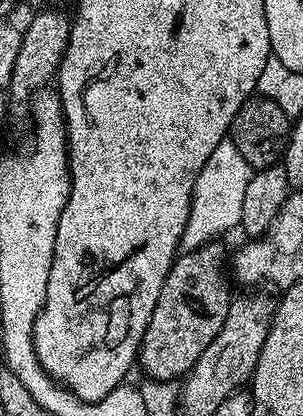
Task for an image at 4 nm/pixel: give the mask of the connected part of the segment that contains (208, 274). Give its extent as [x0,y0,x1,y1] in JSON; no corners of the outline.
[137,239,232,383]

